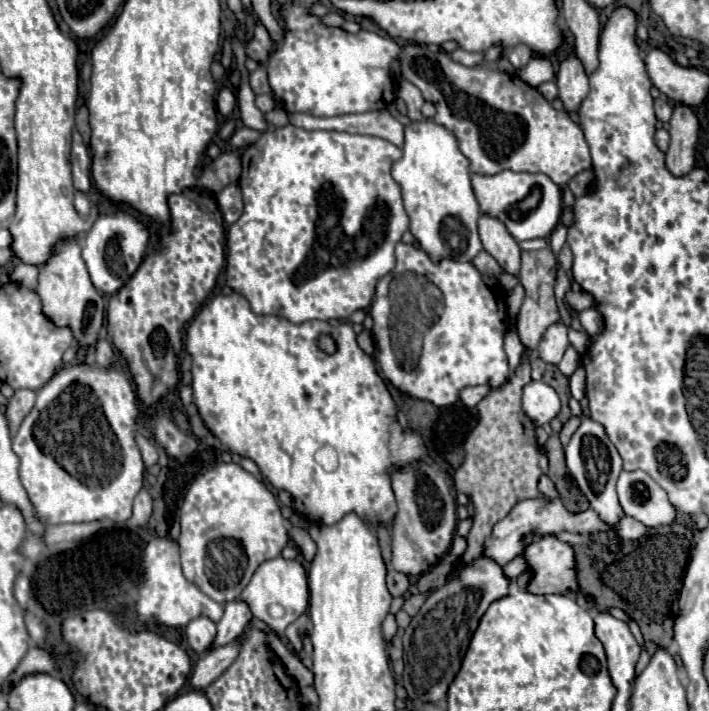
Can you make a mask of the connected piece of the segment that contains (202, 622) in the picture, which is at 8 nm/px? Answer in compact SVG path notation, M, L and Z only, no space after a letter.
M195 618L187 624L187 642L197 654L211 650L211 640L215 640L215 622L209 618Z

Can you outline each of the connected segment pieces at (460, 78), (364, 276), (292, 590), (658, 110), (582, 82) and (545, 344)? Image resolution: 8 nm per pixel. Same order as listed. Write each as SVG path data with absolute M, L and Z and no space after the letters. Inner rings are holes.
M405 44L403 50L401 50L401 76L403 76L405 80L413 82L413 84L421 90L421 94L423 94L423 98L425 98L427 102L433 102L433 104L435 104L437 114L435 114L433 120L435 120L437 124L443 124L447 130L453 130L455 138L459 140L459 150L461 150L461 154L469 160L469 168L471 168L471 172L475 172L475 174L497 174L497 172L501 172L501 170L515 170L515 172L543 172L543 174L547 174L557 186L567 186L569 180L571 180L575 174L579 174L581 170L591 168L591 154L589 154L589 146L587 146L587 142L585 142L585 136L583 136L581 128L579 128L567 114L563 114L561 110L555 110L555 108L553 108L553 106L539 94L537 88L531 88L527 82L523 82L521 78L517 78L517 76L513 76L513 74L505 74L505 72L493 70L493 68L489 68L489 66L467 68L467 66L459 64L459 62L453 62L453 60L449 58L447 52L429 52L427 46Z
M283 126L275 130L263 132L263 136L245 148L241 160L243 160L243 172L241 172L241 192L243 192L243 214L241 218L227 228L227 266L225 266L225 282L231 286L237 294L245 296L251 304L251 310L259 316L281 316L293 324L303 324L307 320L349 320L349 316L355 310L367 310L375 296L375 284L391 272L395 266L395 244L401 240L403 232L409 228L409 216L403 208L401 190L399 184L395 184L391 176L391 164L403 156L401 148L395 144L377 138L377 136L361 136L361 134L347 134L347 132L327 132L327 130L315 130L307 132L297 126Z
M277 556L273 560L265 560L253 574L247 588L241 592L241 600L245 600L253 612L255 618L267 622L277 634L283 634L285 628L295 622L305 610L309 602L309 590L307 590L307 572L301 566L299 560L285 560L283 556ZM271 606L281 606L283 614L279 618L271 616Z
M663 98L655 100L655 114L661 122L667 122L671 118L671 112L673 112L673 106L667 100L663 100Z
M569 56L561 62L557 78L555 78L559 100L563 102L563 110L567 114L579 112L579 104L589 92L589 78L577 56Z
M555 322L547 328L547 332L543 334L543 340L539 342L539 358L547 364L559 364L565 348L567 348L569 340L567 340L567 328L561 322Z

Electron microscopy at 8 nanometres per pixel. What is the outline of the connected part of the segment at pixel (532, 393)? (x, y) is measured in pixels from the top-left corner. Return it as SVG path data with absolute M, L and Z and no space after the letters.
M529 382L523 388L523 410L535 424L551 422L561 408L557 392L545 382Z

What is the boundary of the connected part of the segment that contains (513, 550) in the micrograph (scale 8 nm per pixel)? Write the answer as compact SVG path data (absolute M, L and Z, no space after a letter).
M535 498L535 500L521 500L519 504L515 504L515 508L495 524L491 536L487 538L483 556L495 560L499 566L505 566L507 562L511 562L515 556L519 556L525 548L525 544L537 540L539 536L545 534L557 534L557 532L585 532L585 534L593 534L597 530L607 532L611 526L603 524L599 520L599 516L593 510L583 510L583 512L567 512L567 508L563 508L563 504L559 500L547 500L547 498Z

